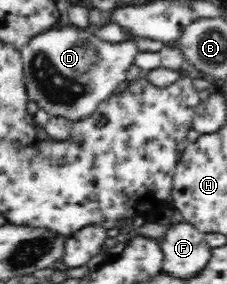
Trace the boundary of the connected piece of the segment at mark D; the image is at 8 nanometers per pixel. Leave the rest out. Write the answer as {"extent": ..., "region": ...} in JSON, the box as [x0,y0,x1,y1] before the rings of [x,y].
{"extent":[20,28,138,122],"region":[[[62,28],[49,30],[42,36],[31,40],[20,51],[22,62],[22,81],[29,102],[35,102],[37,108],[45,110],[50,118],[66,118],[73,122],[93,116],[105,100],[117,92],[119,84],[126,80],[127,70],[138,50],[132,40],[110,43],[95,38],[82,28]]]}

